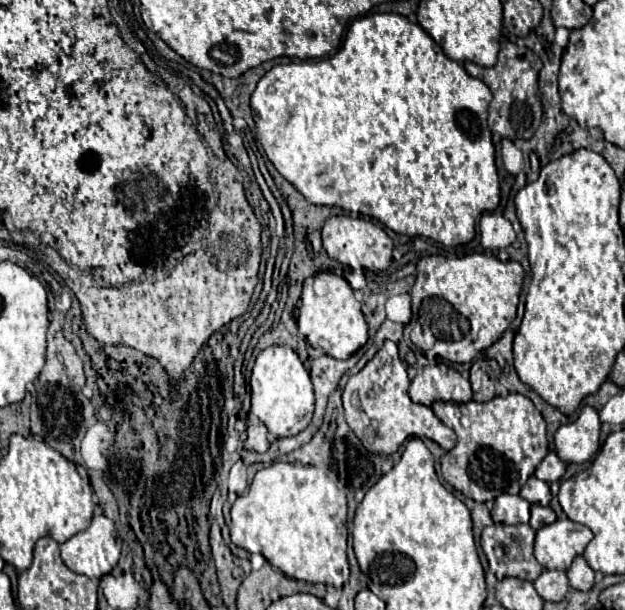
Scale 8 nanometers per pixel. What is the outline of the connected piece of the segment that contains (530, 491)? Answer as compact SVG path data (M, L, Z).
M535 475L529 477L529 481L521 487L519 493L523 499L527 499L531 505L549 505L551 501L551 491L545 481L539 481Z

